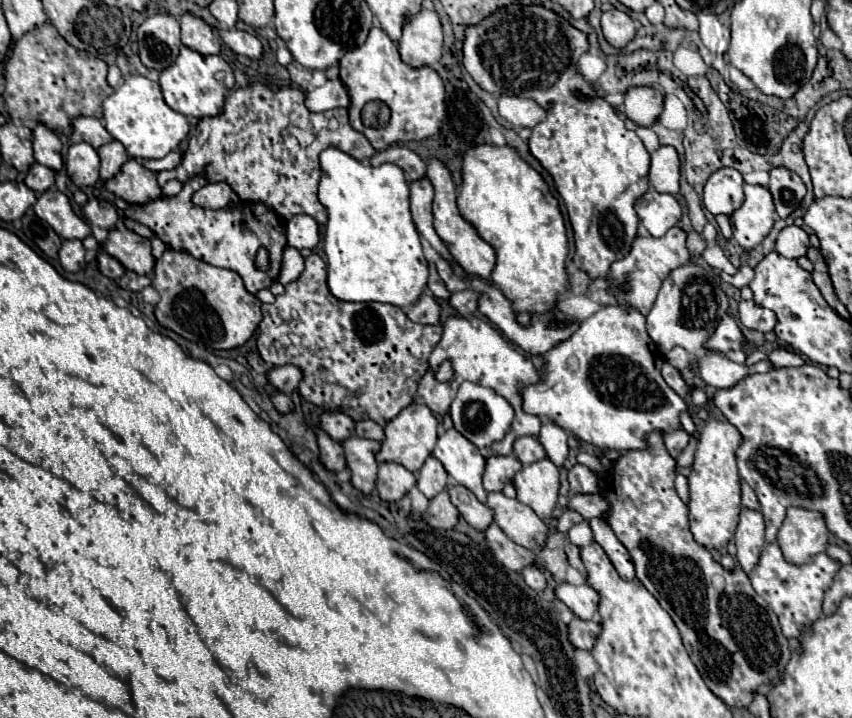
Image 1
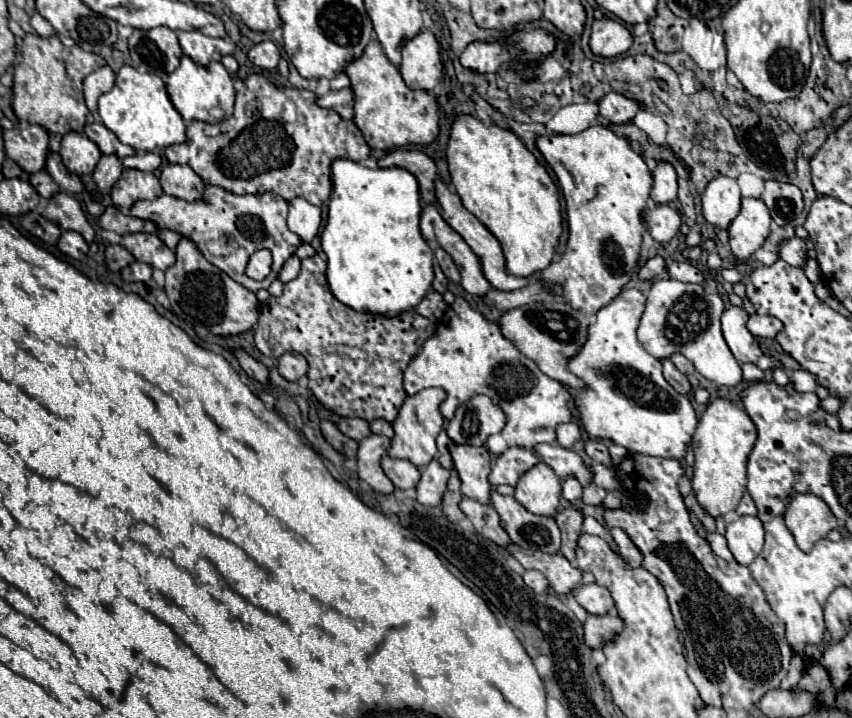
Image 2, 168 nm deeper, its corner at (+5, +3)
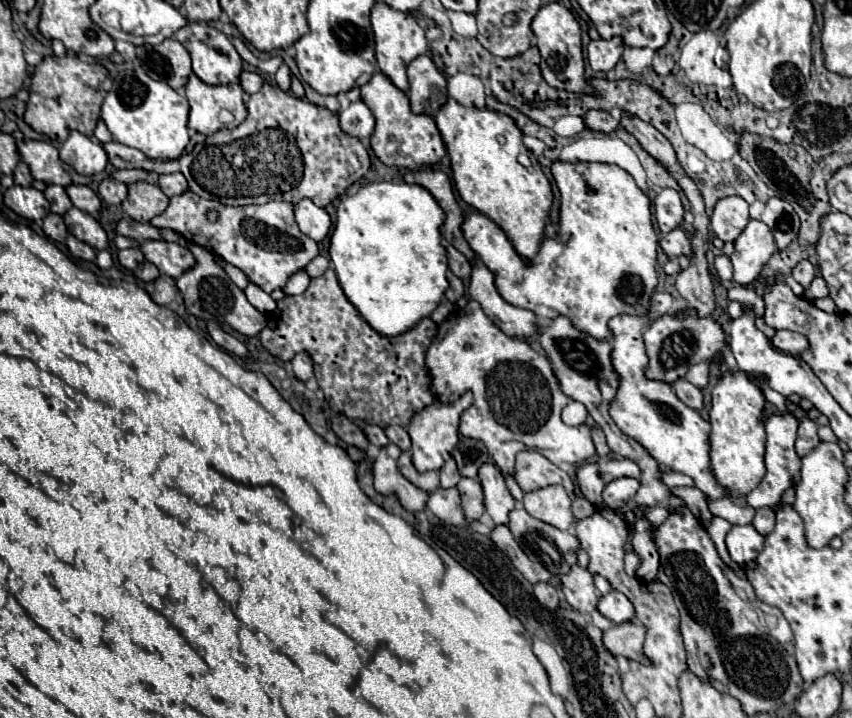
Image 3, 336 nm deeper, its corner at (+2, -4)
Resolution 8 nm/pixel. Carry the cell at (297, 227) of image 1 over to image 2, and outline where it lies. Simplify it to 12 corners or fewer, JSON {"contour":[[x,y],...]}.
{"contour":[[292,199],[288,227],[310,243],[322,223],[320,207]]}

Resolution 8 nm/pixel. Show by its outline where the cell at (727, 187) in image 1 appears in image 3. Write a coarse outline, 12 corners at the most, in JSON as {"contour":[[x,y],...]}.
{"contour":[[721,198],[711,230],[735,242],[749,220],[743,198]]}

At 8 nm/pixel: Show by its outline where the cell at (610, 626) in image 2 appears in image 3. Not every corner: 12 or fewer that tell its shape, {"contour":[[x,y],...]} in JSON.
{"contour":[[639,620],[609,628],[605,648],[641,664],[647,628]]}

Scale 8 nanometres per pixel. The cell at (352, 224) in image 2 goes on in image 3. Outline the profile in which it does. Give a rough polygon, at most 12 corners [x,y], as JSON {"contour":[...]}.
{"contour":[[421,186],[341,198],[329,256],[381,336],[449,286],[445,212]]}

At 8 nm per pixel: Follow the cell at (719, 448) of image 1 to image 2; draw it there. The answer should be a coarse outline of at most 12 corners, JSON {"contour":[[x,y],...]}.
{"contour":[[712,399],[692,437],[692,491],[714,519],[746,491],[750,417]]}

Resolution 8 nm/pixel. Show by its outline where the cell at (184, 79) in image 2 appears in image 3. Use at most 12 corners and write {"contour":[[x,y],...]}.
{"contour":[[189,76],[189,128],[215,134],[219,112],[247,118],[241,86],[205,86]]}

